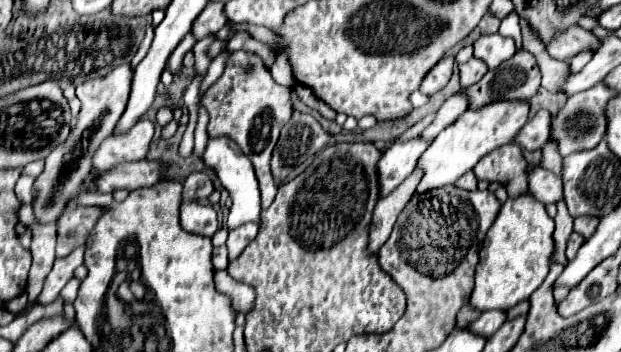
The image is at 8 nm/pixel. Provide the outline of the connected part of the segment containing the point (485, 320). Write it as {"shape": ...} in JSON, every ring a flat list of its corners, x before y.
{"shape":[[484,312,476,322,470,324,472,332,482,334,482,336,492,336,506,320,506,312]]}

